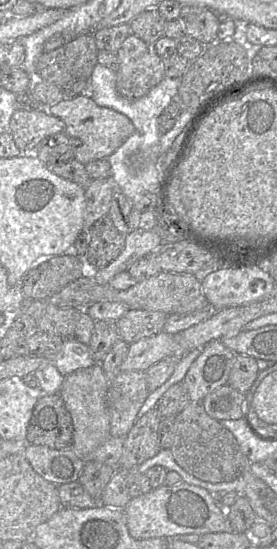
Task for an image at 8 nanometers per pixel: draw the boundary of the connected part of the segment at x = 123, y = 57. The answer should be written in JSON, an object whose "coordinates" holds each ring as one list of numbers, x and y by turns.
{"coordinates":[[132,33,124,40,116,55,119,62,116,90,126,99,143,97,165,77,162,59,153,45]]}

